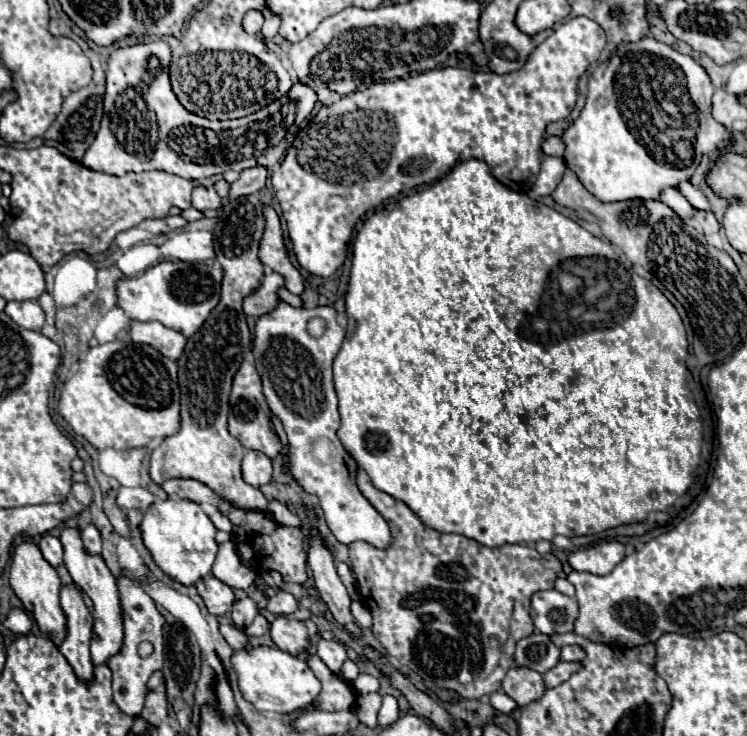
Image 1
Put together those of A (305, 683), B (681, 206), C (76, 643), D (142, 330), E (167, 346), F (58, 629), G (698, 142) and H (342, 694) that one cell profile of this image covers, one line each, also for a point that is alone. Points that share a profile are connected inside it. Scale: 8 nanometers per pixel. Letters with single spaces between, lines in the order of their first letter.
A
B
C
D E
F
G
H

